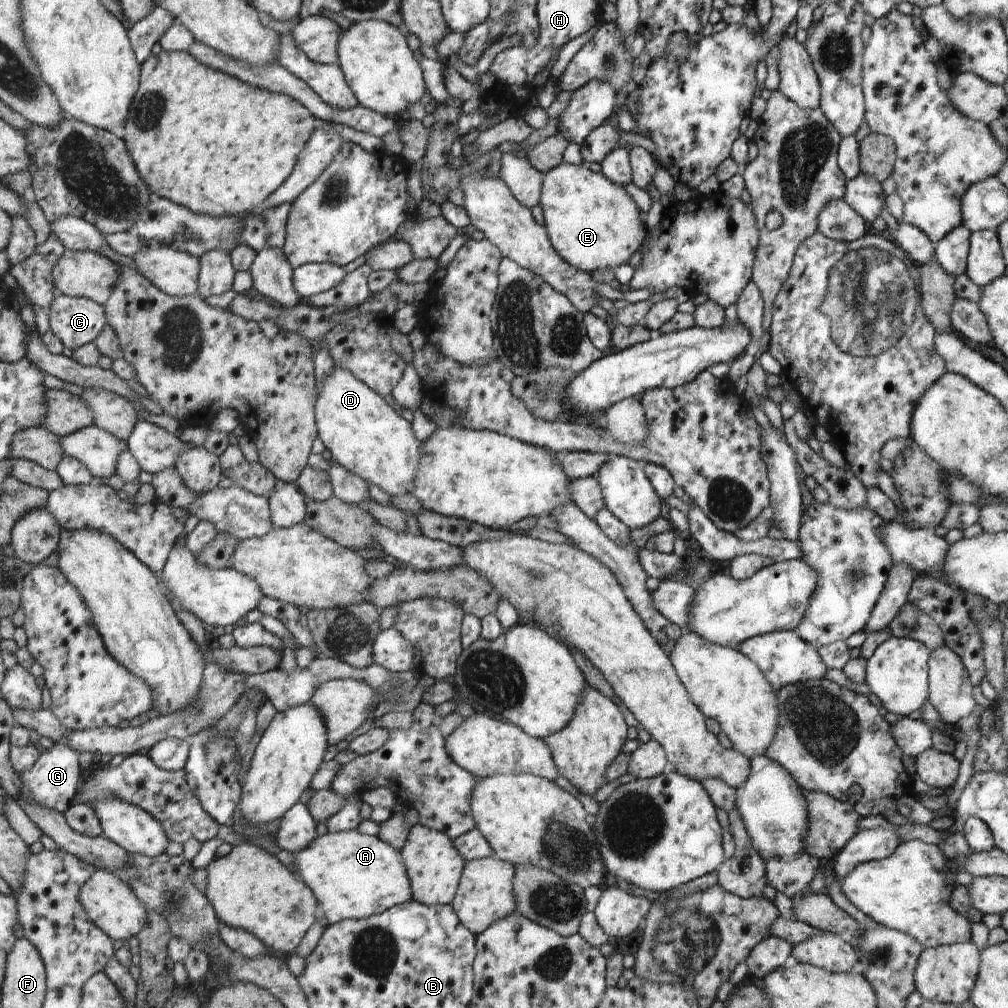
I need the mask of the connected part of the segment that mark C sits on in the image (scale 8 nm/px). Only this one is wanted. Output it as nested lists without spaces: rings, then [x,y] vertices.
[[[58,293],[51,322],[54,332],[73,351],[93,343],[109,324],[107,310],[88,297]]]

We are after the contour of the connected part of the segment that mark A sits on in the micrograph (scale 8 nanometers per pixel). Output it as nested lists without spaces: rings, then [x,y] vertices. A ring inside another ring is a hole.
[[[356,829],[317,836],[303,851],[295,854],[302,880],[310,885],[322,905],[329,924],[344,919],[365,919],[413,900],[412,881],[405,869],[401,851],[377,836]]]

